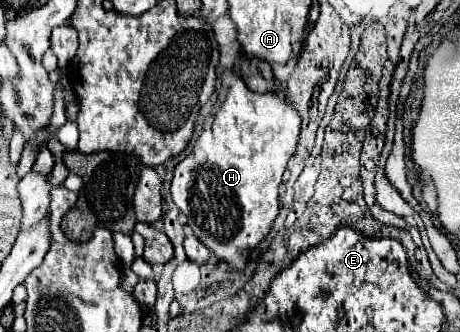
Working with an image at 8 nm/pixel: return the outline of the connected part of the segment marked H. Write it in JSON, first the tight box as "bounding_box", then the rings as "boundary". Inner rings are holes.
{"bounding_box":[172,72,300,270],"boundary":[[[226,72],[218,92],[220,104],[206,120],[200,138],[192,152],[176,166],[172,180],[172,200],[186,214],[194,236],[210,250],[216,262],[228,264],[230,270],[244,270],[250,252],[270,234],[270,228],[280,212],[280,184],[286,164],[296,150],[300,116],[288,102],[284,92],[256,94],[246,88],[236,72]]]}

